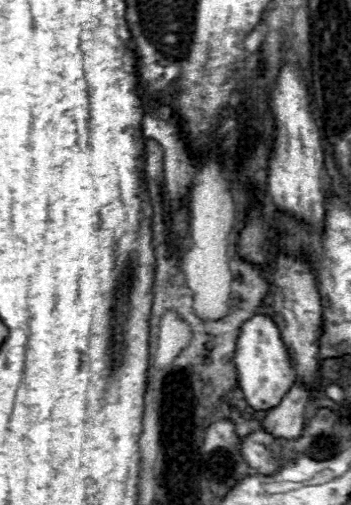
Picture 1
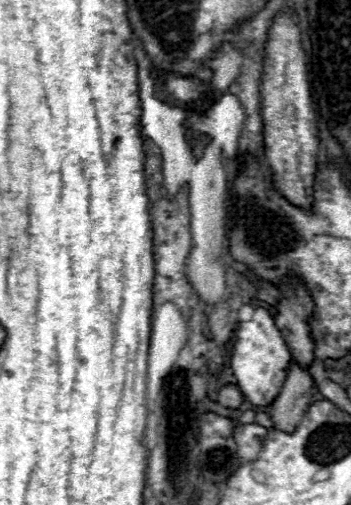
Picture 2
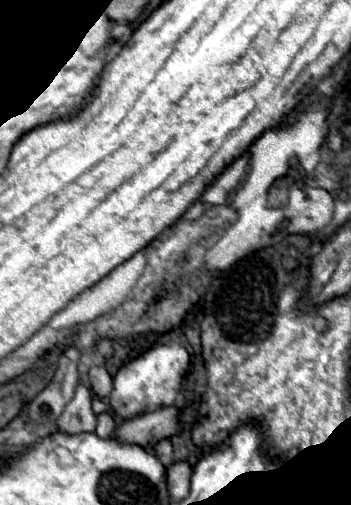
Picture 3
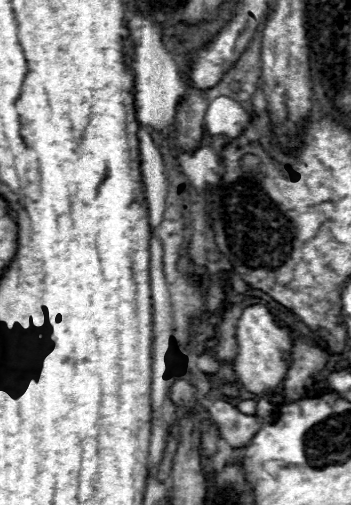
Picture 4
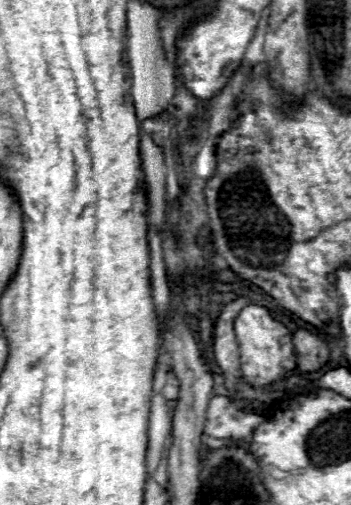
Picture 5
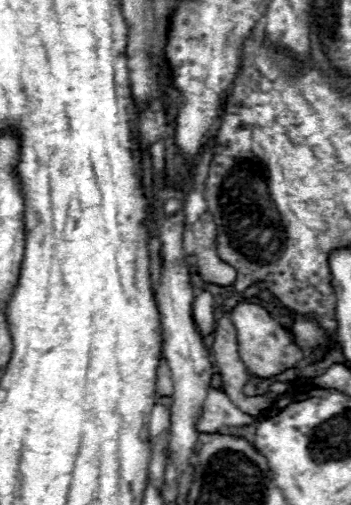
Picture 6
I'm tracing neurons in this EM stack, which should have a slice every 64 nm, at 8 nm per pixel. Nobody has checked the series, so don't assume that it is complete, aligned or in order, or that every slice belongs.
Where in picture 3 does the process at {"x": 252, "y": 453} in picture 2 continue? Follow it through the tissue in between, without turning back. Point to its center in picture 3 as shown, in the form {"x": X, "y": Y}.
{"x": 78, "y": 416}

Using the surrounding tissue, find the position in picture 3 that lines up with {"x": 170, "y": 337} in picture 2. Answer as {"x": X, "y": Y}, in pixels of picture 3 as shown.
{"x": 106, "y": 301}

